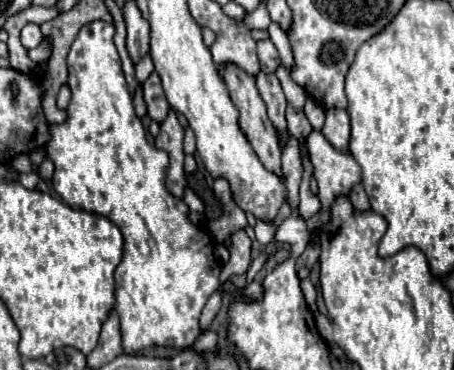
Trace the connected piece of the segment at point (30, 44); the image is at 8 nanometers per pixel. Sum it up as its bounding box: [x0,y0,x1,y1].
[21,24,43,48]

